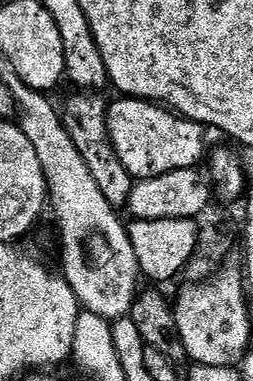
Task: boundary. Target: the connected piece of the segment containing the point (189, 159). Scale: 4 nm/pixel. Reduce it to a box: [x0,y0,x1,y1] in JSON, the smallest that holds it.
[107,98,206,181]

